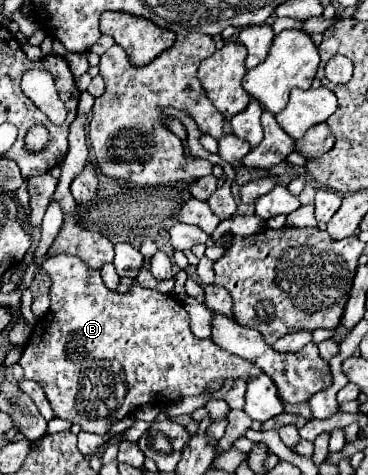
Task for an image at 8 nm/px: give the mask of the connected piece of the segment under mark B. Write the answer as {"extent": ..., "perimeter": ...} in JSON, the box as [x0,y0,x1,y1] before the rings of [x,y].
{"extent":[19,256,263,434],"perimeter":[[[51,256],[43,262],[43,270],[53,280],[49,288],[51,308],[33,328],[33,336],[25,344],[19,362],[25,378],[41,384],[55,416],[79,424],[85,432],[107,434],[117,420],[135,408],[161,402],[163,398],[175,402],[185,396],[203,394],[213,380],[251,380],[263,374],[261,368],[219,348],[213,340],[199,340],[189,328],[189,314],[183,304],[171,294],[161,294],[139,284],[133,284],[125,294],[117,294],[103,284],[99,270],[87,268],[75,256]]]}

